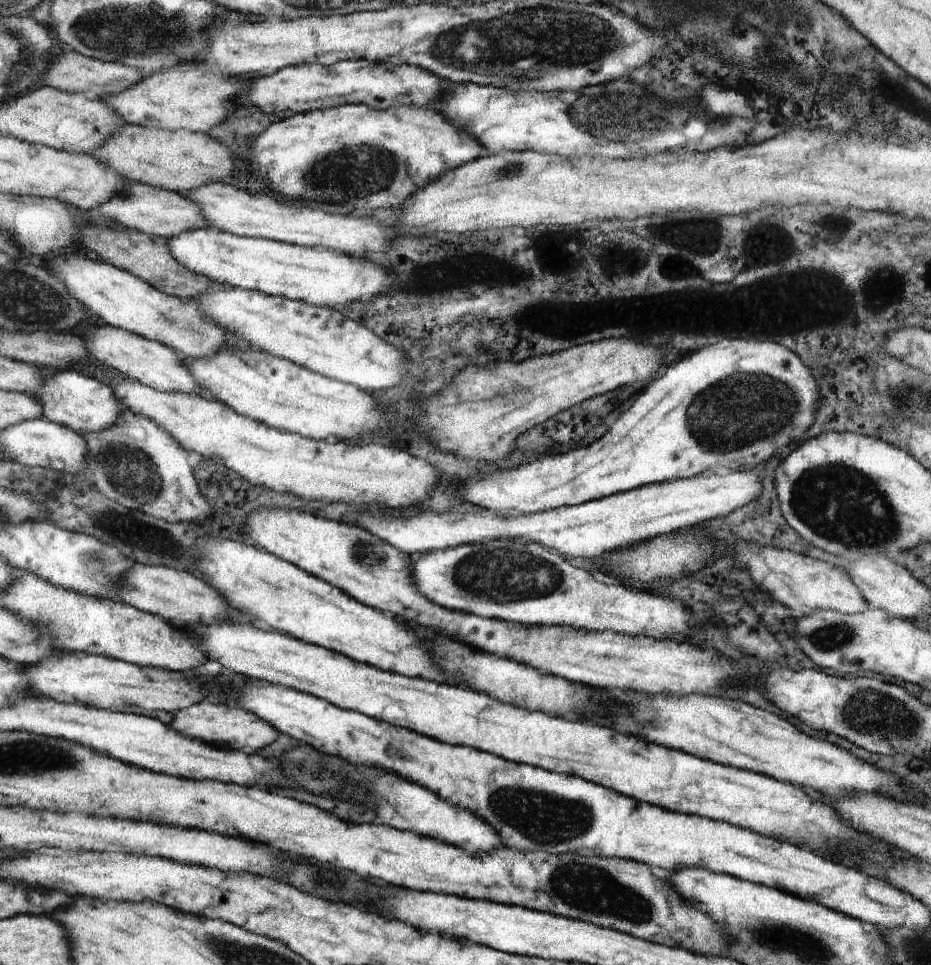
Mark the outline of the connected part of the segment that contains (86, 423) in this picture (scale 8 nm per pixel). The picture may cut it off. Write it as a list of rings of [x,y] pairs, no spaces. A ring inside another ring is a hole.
[[[76,370],[66,372],[48,371],[43,394],[39,396],[45,404],[45,414],[54,422],[73,428],[83,435],[100,433],[101,430],[112,429],[125,416],[128,408],[118,397],[111,385],[100,382],[96,378],[84,376]]]

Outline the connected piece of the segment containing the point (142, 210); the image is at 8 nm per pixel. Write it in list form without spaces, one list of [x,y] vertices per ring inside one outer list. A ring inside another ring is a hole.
[[[132,182],[129,189],[102,205],[97,211],[104,217],[113,218],[126,228],[138,229],[169,239],[180,237],[181,234],[190,231],[212,228],[203,206],[196,199],[178,191],[139,182]]]

